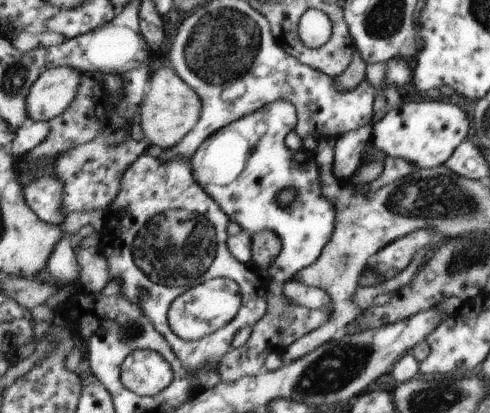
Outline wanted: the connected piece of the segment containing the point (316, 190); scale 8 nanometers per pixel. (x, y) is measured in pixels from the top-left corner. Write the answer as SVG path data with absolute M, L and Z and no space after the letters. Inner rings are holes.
M286 100L269 103L259 112L245 116L241 120L229 124L221 131L209 136L191 159L195 180L202 185L203 190L219 204L219 208L230 216L231 221L238 222L245 231L253 235L263 230L275 232L282 240L283 250L279 258L267 268L270 280L277 283L288 283L299 272L310 264L315 264L322 255L326 244L330 242L335 226L337 226L337 210L335 204L323 196L323 186L319 184L317 160L305 150L295 151L287 148L285 138L291 130L296 130L298 112L292 102ZM287 188L297 190L297 198L287 206L279 206L279 194Z

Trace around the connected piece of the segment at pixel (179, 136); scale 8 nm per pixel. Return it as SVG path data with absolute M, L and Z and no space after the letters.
M163 66L153 71L150 84L151 88L140 108L142 130L152 144L163 149L173 148L194 130L202 118L202 97L171 66Z

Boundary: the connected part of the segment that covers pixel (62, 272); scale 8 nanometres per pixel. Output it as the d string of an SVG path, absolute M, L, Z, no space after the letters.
M63 236L63 240L59 240L59 244L55 246L55 252L51 254L51 260L47 264L47 269L53 278L63 285L78 282L79 274L81 274L76 252L73 252L74 245L74 239Z

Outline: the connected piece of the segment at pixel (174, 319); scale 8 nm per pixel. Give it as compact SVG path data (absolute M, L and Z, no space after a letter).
M217 277L184 292L169 309L171 328L185 340L199 340L217 332L233 320L242 305L242 288L227 277Z

